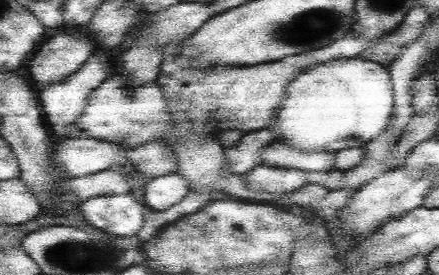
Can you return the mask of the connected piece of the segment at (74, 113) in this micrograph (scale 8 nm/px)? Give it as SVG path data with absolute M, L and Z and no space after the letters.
M103 54L103 58L99 56L91 56L82 66L81 69L73 72L71 76L67 76L67 80L57 82L57 84L51 84L47 86L45 90L41 90L41 104L39 108L42 114L49 114L47 116L47 125L53 124L53 128L47 128L51 130L51 134L55 136L63 136L63 130L61 130L61 124L71 124L71 122L77 122L77 118L83 114L83 110L87 104L89 104L89 96L91 92L97 88L97 84L101 84L103 80L107 80L111 76L111 66L109 66L109 58Z

